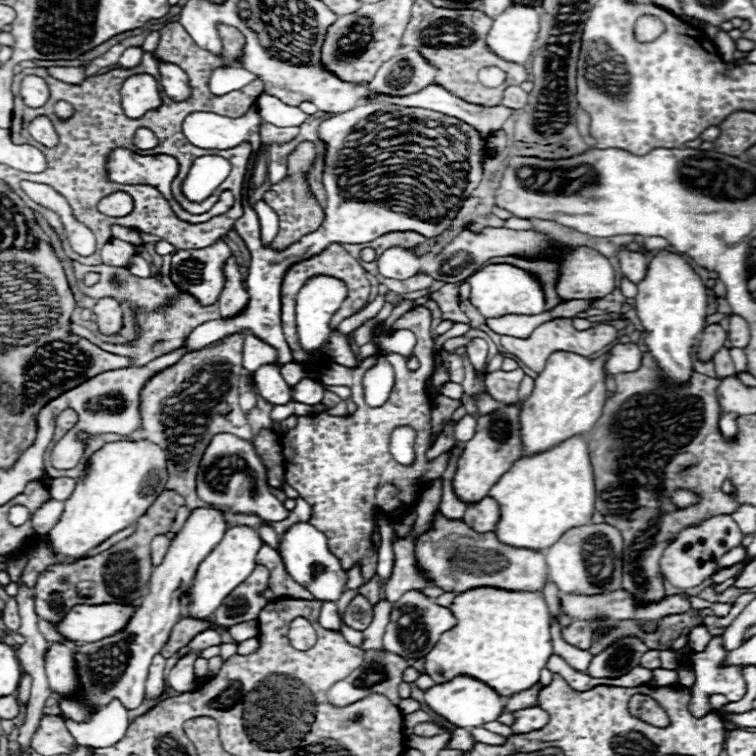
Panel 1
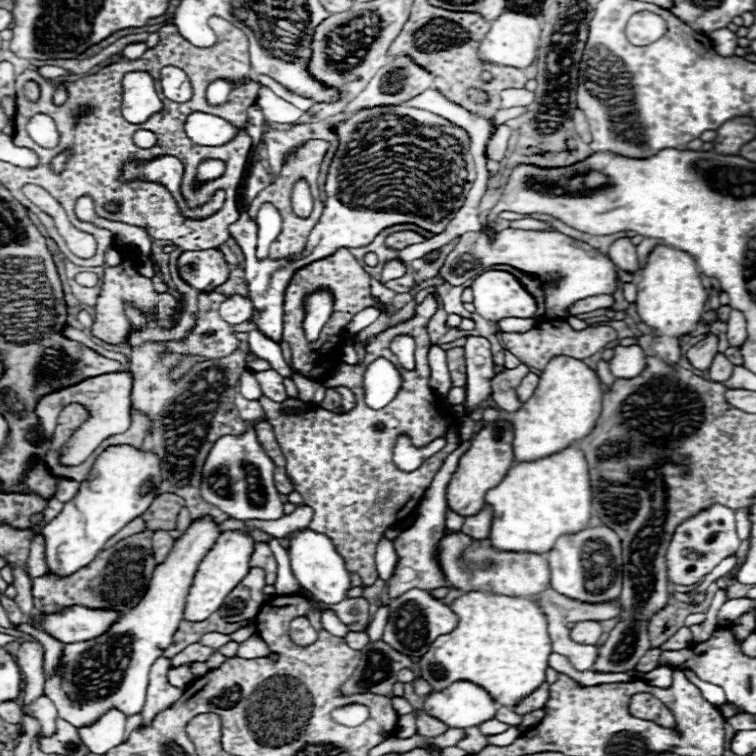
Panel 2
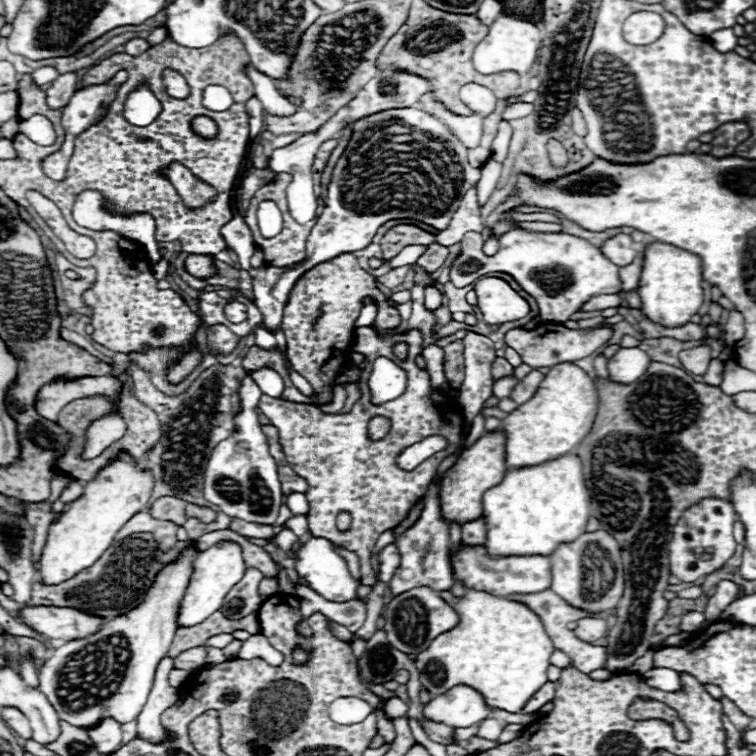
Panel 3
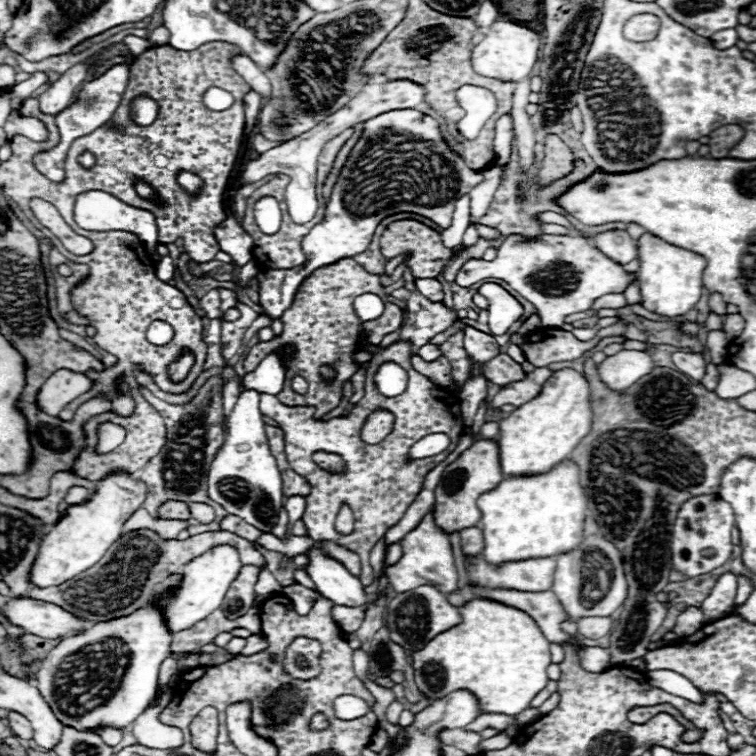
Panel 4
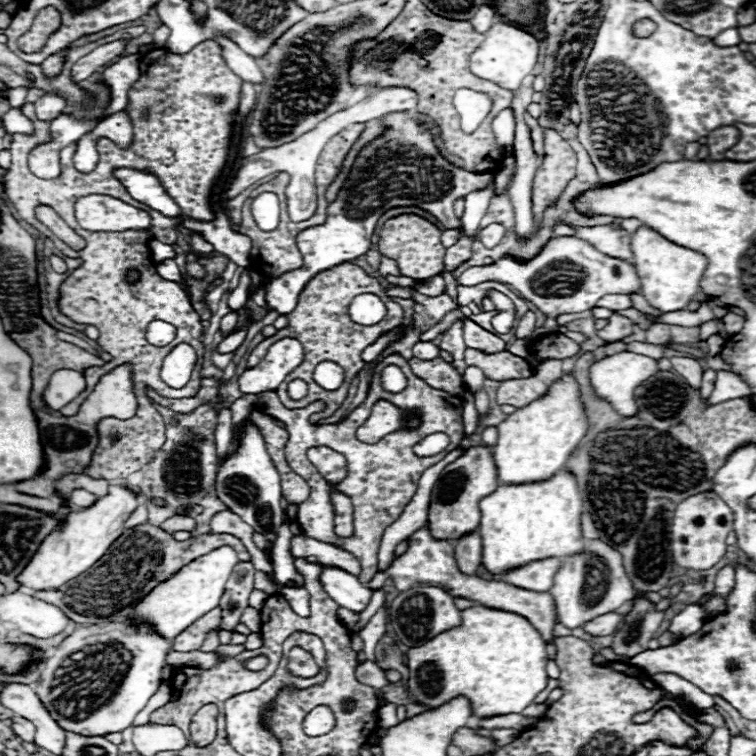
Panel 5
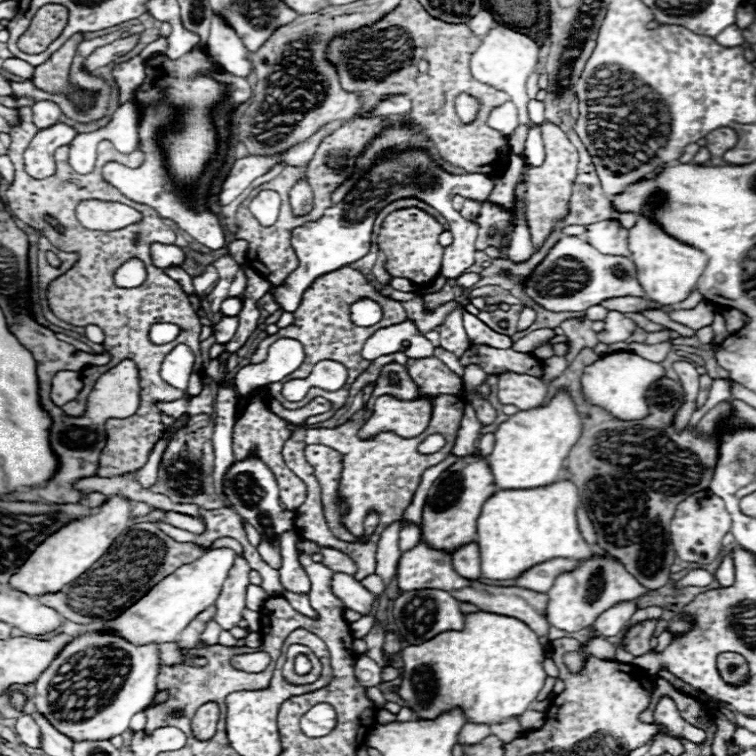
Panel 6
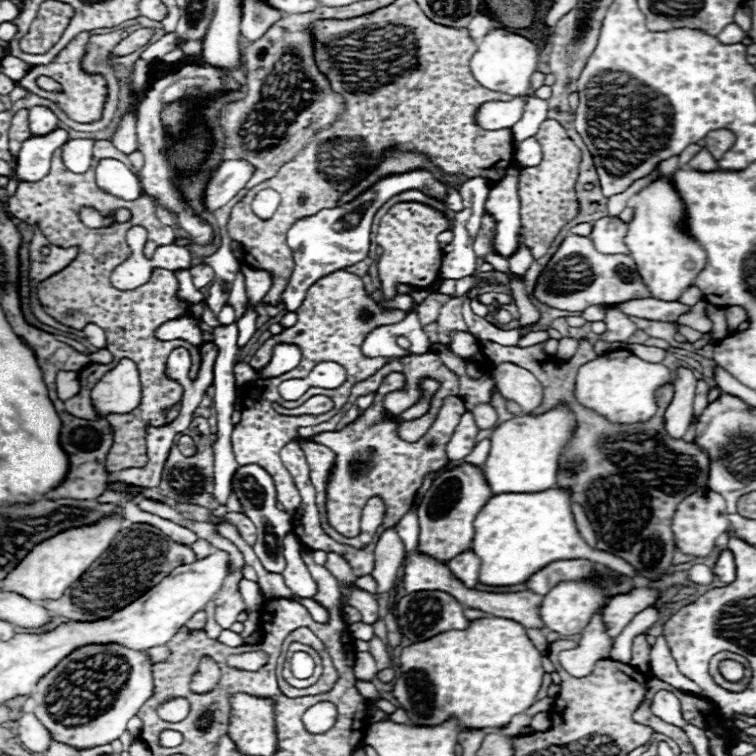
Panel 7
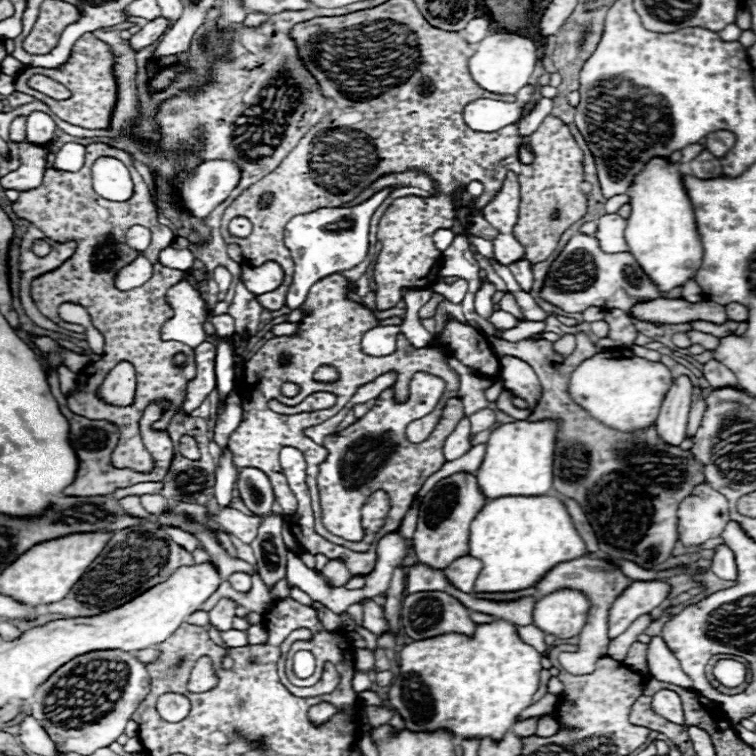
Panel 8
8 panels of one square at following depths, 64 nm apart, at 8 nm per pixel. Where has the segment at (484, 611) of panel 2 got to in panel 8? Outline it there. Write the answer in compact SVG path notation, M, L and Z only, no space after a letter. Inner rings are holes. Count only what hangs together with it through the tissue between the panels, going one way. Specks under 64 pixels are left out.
M504 620L478 624L474 636L446 634L434 636L434 640L418 640L404 646L400 652L400 674L392 680L388 690L390 706L406 720L406 728L412 732L450 730L458 738L490 736L500 740L510 730L516 716L532 704L532 696L540 686L540 658L540 652L520 640L516 624Z

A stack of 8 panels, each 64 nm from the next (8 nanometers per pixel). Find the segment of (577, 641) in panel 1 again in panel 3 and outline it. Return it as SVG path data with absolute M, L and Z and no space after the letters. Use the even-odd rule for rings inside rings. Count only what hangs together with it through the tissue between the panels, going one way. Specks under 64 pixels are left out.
M582 618L574 628L574 634L584 642L596 642L606 636L606 620L604 618Z

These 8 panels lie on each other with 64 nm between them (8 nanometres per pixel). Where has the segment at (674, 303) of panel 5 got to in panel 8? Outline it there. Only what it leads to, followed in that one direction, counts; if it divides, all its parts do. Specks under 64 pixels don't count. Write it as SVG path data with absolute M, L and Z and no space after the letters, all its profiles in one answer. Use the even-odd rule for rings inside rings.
M652 158L644 172L634 178L628 194L632 214L626 226L626 244L630 246L630 254L642 264L642 270L654 280L660 292L684 286L702 266L704 248L696 232L692 204L680 182L678 164L670 166L668 158Z

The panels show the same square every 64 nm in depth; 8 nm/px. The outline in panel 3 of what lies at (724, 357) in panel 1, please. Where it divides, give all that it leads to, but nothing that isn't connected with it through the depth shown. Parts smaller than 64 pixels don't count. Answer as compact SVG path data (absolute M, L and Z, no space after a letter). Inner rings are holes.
M714 358L710 364L708 364L708 370L704 374L704 382L706 384L712 384L712 386L720 386L722 382L722 376L724 376L724 362Z

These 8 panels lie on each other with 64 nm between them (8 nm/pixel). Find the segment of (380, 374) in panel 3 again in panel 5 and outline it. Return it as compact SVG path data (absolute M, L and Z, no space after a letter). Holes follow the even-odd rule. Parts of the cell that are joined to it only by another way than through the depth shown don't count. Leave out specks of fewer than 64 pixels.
M390 364L390 366L386 366L382 370L380 380L382 380L382 388L386 392L394 392L396 394L396 392L402 392L406 388L406 376L404 376L404 372L398 366L394 366L394 364Z

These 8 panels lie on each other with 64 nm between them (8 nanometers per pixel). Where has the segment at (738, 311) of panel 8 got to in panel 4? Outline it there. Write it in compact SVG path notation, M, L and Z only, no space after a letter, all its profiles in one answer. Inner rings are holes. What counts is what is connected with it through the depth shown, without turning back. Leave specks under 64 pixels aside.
M728 314L726 320L724 320L724 328L722 330L726 332L728 340L734 340L744 330L744 318L740 314Z

